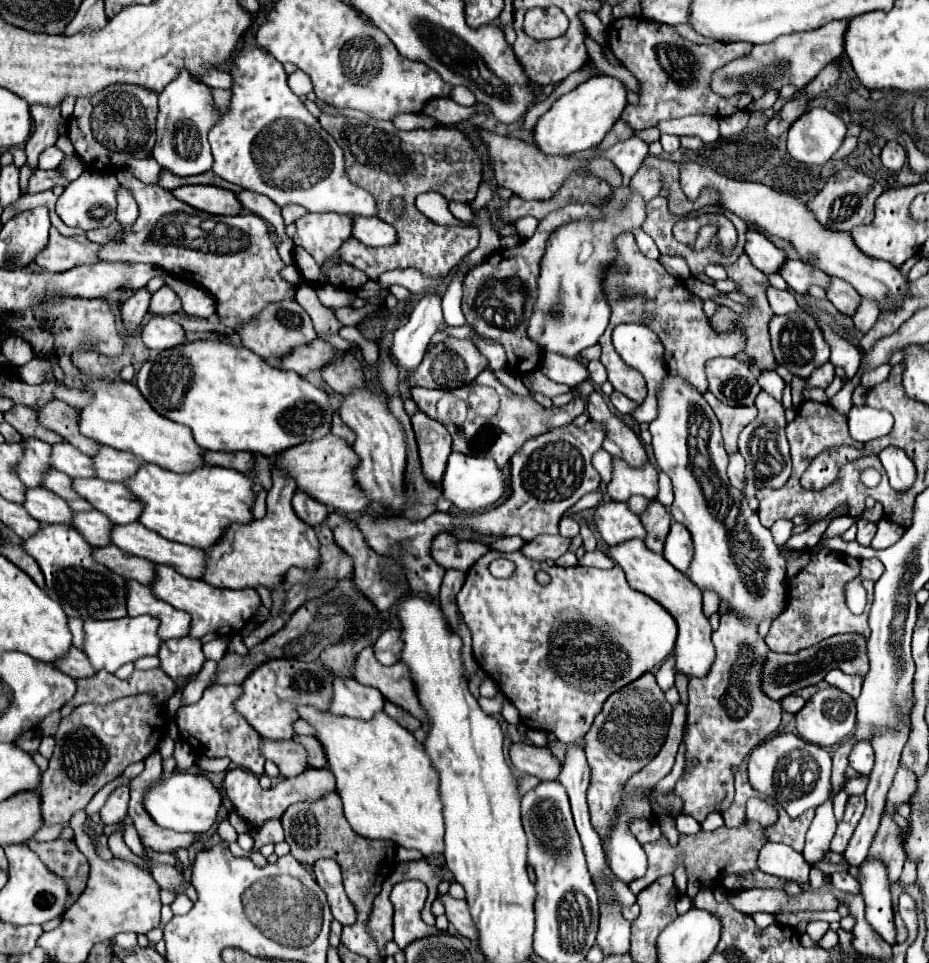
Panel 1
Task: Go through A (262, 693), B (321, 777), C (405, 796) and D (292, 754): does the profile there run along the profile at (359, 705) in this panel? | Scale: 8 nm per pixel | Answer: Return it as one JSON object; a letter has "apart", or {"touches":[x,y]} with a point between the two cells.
{"A":{"touches":[332,693]},"B":"apart","C":{"touches":[355,718]},"D":"apart"}

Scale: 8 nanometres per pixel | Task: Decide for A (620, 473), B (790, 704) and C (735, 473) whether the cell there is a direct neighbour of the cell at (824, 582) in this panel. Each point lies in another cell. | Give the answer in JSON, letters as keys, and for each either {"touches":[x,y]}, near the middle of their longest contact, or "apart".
{"A":"apart","B":"apart","C":"apart"}

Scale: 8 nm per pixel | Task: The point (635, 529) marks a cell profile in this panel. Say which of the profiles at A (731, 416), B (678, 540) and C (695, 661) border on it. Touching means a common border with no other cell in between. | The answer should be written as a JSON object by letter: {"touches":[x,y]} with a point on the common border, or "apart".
{"A":"apart","B":"apart","C":{"touches":[627,540]}}

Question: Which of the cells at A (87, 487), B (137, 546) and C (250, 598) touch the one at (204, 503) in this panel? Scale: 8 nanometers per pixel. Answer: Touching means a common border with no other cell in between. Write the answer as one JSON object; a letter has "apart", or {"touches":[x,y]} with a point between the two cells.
{"A":{"touches":[137,499]},"B":{"touches":[168,538]},"C":"apart"}

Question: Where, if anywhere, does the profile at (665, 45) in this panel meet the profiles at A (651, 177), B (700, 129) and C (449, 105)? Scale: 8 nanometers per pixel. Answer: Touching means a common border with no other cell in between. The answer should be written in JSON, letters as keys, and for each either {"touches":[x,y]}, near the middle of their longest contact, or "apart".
{"A":"apart","B":{"touches":[688,115]},"C":"apart"}

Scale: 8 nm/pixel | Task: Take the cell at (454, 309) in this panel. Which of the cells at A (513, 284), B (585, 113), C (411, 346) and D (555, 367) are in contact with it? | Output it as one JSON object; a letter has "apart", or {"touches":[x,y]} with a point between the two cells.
{"A":{"touches":[462,297]},"B":"apart","C":{"touches":[441,307]},"D":"apart"}

